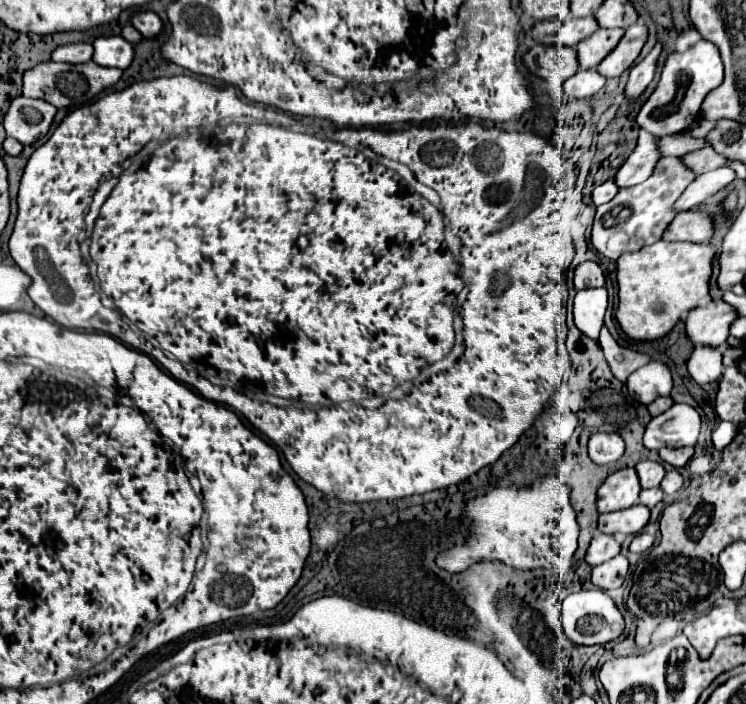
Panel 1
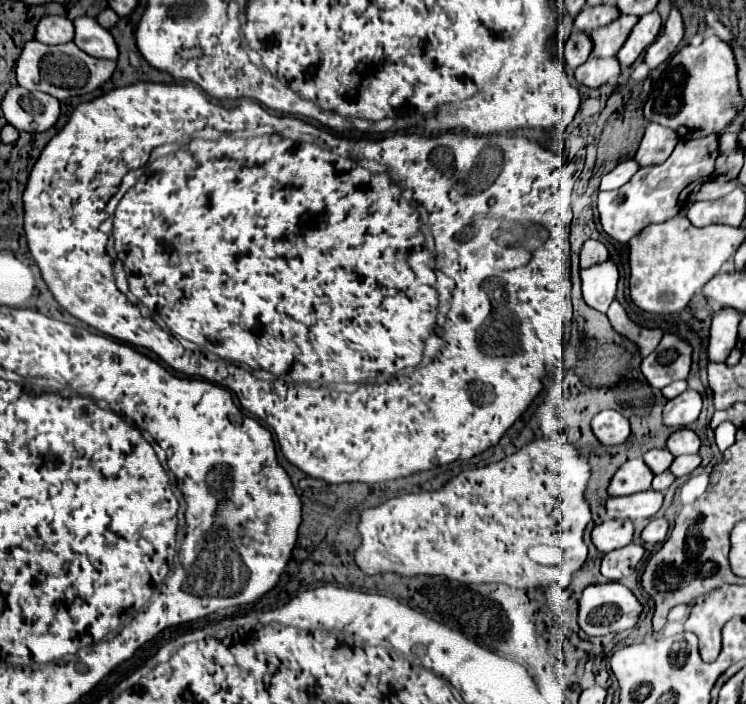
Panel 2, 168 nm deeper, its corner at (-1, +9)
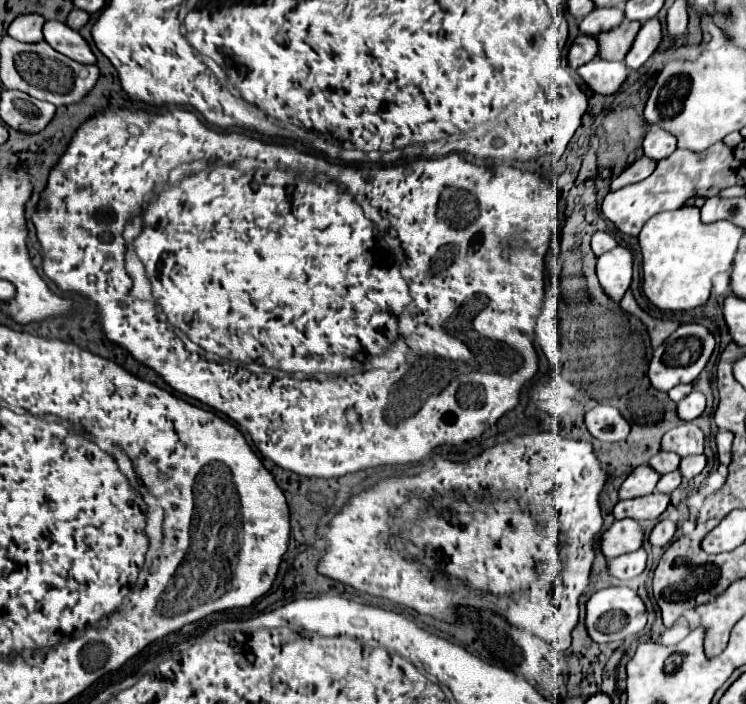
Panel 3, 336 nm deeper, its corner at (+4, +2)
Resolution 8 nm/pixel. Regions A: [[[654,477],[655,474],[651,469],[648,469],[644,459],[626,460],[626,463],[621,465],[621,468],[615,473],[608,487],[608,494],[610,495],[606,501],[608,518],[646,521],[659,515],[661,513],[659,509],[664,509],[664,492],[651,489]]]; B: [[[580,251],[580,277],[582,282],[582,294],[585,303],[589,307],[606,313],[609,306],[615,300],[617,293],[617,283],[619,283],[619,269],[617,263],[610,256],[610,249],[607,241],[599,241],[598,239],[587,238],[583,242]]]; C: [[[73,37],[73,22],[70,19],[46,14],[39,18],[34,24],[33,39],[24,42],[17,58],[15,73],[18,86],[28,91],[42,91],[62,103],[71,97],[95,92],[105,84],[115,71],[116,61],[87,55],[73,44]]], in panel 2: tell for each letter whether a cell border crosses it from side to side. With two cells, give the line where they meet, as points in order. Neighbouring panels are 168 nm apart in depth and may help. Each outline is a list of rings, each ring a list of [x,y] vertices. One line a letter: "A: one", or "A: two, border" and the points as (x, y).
A: two, border (650, 488), (632, 494), (610, 496)
B: two, border (610, 256), (596, 263), (582, 268)
C: two, border (33, 39), (39, 40), (44, 44), (72, 42)

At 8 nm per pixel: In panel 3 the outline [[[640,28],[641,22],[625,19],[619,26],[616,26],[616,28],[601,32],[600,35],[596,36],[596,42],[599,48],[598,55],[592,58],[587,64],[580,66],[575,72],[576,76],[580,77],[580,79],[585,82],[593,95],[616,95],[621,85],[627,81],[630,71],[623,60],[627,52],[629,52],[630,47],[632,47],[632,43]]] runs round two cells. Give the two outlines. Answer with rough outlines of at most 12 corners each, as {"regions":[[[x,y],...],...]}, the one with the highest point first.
{"regions":[[[625,19],[596,36],[597,56],[623,61],[641,22]],[[596,55],[575,74],[593,95],[612,96],[627,81],[623,61]]]}

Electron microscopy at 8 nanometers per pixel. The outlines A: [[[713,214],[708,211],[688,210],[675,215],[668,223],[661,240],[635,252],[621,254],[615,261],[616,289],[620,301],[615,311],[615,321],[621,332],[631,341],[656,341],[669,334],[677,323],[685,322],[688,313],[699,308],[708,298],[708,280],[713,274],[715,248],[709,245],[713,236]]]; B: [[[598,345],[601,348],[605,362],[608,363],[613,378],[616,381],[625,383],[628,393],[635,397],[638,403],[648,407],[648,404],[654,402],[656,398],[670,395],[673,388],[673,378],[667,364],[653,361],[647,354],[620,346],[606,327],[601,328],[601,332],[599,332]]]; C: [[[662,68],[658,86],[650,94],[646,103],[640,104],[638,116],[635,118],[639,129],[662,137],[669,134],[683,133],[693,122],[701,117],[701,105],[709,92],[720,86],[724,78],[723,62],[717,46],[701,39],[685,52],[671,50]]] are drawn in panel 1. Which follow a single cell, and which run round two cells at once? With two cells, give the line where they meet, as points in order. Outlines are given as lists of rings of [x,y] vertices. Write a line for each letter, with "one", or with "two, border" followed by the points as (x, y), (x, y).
A: two, border (661, 240), (685, 241), (708, 243)
B: two, border (651, 361), (636, 369), (625, 382)
C: one

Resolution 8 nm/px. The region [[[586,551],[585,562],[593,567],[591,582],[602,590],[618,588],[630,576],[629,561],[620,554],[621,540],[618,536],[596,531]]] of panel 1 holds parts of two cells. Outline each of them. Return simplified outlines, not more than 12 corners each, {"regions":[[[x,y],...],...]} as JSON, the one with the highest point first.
{"regions":[[[596,531],[584,558],[590,567],[615,558],[618,536]],[[623,554],[593,567],[591,582],[602,590],[622,586],[629,561]]]}

